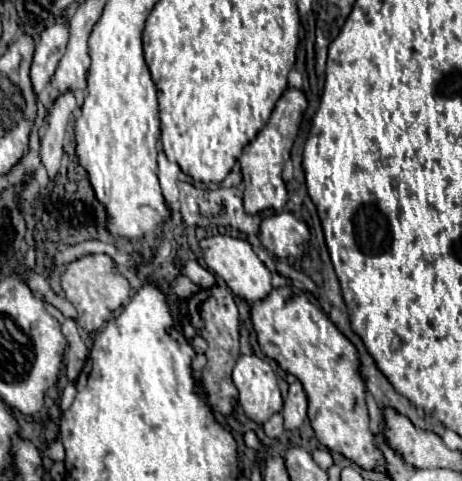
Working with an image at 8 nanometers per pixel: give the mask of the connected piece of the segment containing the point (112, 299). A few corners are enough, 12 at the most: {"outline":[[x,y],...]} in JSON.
{"outline":[[109,255],[79,257],[61,275],[87,333],[103,327],[131,285]]}

